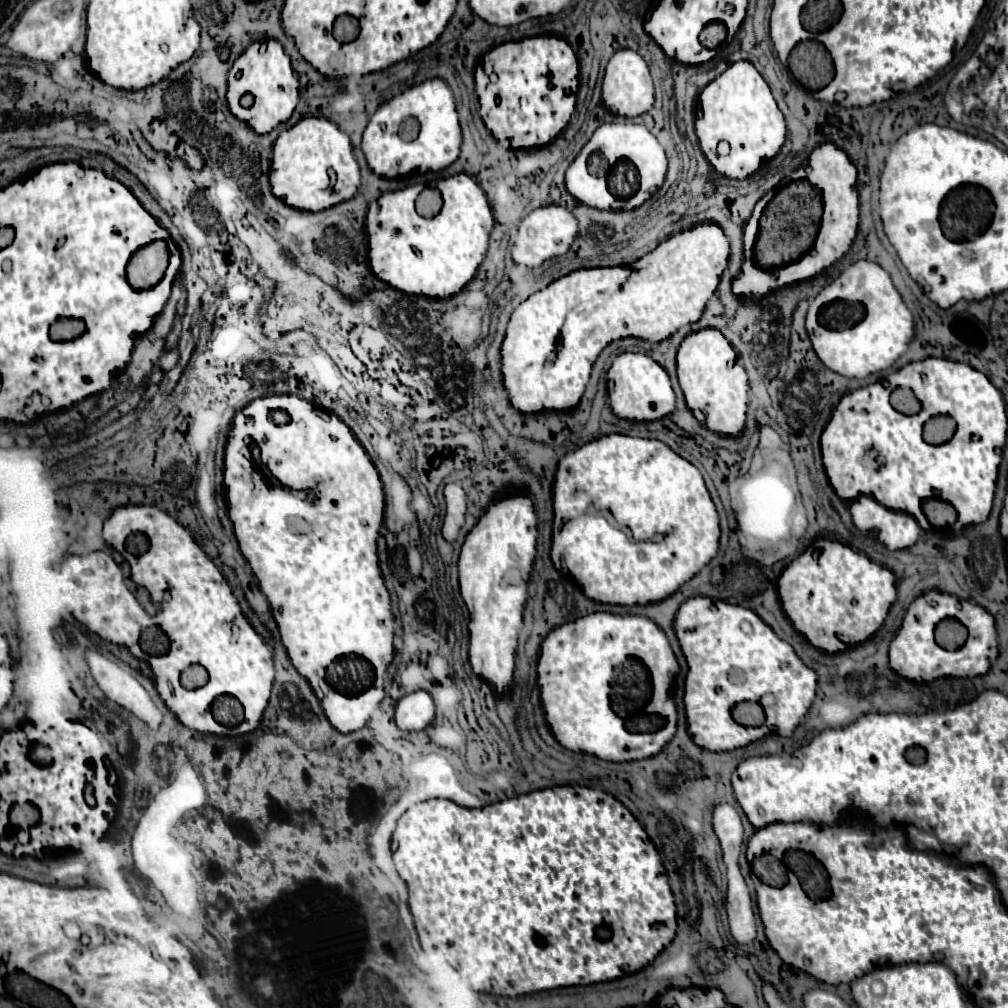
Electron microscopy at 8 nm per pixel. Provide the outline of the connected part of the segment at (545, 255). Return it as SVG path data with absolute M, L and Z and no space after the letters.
M555 204L541 206L533 210L529 216L525 216L523 222L519 224L517 240L513 246L513 260L521 266L541 266L545 260L565 254L575 236L577 236L577 222L567 208Z

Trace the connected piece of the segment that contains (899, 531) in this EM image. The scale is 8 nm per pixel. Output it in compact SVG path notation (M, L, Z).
M859 496L849 508L857 530L875 532L877 542L889 550L907 550L919 538L919 526L911 514L889 510L871 496Z

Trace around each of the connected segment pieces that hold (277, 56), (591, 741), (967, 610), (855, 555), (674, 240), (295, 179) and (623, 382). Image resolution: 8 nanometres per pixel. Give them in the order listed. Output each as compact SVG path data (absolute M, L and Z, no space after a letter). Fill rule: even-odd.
M259 40L253 42L229 70L229 88L227 104L233 116L247 122L257 134L267 134L275 126L287 122L299 102L299 80L291 68L289 56L283 52L283 46L277 40ZM243 94L253 94L255 102L251 108L241 108L239 98Z
M595 612L595 614L583 616L575 622L557 626L555 630L551 630L547 634L547 638L541 644L541 654L537 660L537 682L541 688L541 704L545 710L545 722L549 724L557 742L567 750L593 754L593 756L597 756L601 760L609 760L609 762L631 762L631 760L651 758L651 756L659 754L659 750L673 738L673 734L677 730L677 710L675 710L673 700L669 698L669 686L677 672L679 672L679 666L673 656L673 650L665 638L665 634L653 620L649 620L645 616L619 616L619 614L609 614L609 612Z
M925 592L909 606L903 618L901 630L891 642L889 664L893 672L913 682L933 682L935 678L945 678L945 676L971 678L971 676L983 676L991 666L991 656L997 656L997 652L999 652L999 646L997 646L997 636L995 636L995 620L985 608L971 604L967 600L961 600L957 596L951 596L951 594ZM943 618L957 618L969 630L967 642L955 652L943 650L935 644L933 630L937 622L941 622Z
M817 540L805 556L795 558L779 576L777 590L793 628L827 654L845 652L839 636L847 636L851 646L869 640L883 626L897 594L887 568L835 540Z
M699 224L671 236L631 266L581 268L531 294L513 310L501 344L501 372L511 406L523 414L531 414L531 410L573 410L585 392L593 362L607 344L629 336L663 342L681 326L697 322L719 284L727 258L729 242L723 230L717 224Z
M327 118L299 120L293 128L281 132L275 142L269 182L279 200L307 212L327 210L353 198L359 188L359 166L353 158L349 136Z
M633 352L619 354L611 364L607 378L609 378L609 405L613 414L619 418L653 422L671 414L675 408L675 394L665 368L661 368L655 360L647 358L645 354Z

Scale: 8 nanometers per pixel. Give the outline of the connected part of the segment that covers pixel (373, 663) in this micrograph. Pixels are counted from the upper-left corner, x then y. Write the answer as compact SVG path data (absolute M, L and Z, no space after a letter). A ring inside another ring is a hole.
M275 394L275 396L265 396L265 398L257 398L251 404L247 404L241 412L237 412L233 428L229 432L229 440L225 446L225 488L227 488L227 506L229 506L229 518L233 522L235 528L235 536L239 540L241 552L247 558L253 574L257 576L259 588L263 590L263 594L267 596L275 622L279 626L281 632L281 640L293 660L293 666L299 670L301 676L305 676L311 684L311 688L315 690L317 698L321 700L321 706L329 718L329 722L333 724L333 728L337 728L339 732L347 734L347 732L355 732L359 728L365 726L365 722L369 720L373 708L383 700L385 692L383 692L383 674L393 658L393 614L391 614L391 600L389 600L389 592L385 588L381 570L379 570L379 560L377 560L377 536L379 536L379 528L383 524L383 486L379 480L379 472L375 468L375 464L369 460L367 452L363 450L363 446L357 442L357 438L349 432L349 428L329 410L313 406L309 402L305 402L299 396L289 396L289 394ZM251 444L259 444L261 446L261 456L263 456L263 464L267 466L267 470L273 474L275 480L279 480L281 486L271 486L265 482L265 478L261 476L261 472L255 466L255 460L251 456ZM295 490L311 490L307 498L301 498L299 494L293 494Z

